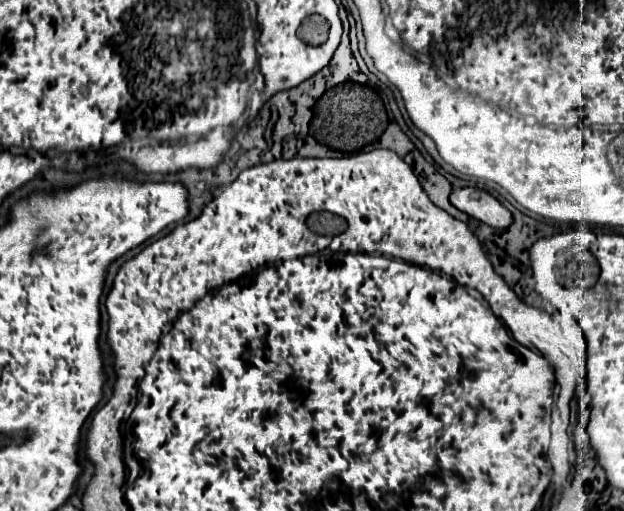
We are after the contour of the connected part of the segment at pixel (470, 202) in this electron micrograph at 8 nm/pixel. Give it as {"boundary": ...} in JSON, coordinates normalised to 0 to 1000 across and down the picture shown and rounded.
{"boundary":[[[760,366],[728,370],[721,378],[721,397],[737,413],[744,413],[747,421],[795,448],[808,448],[821,436],[817,413],[798,389],[782,382],[782,374],[776,370],[760,370]]]}

